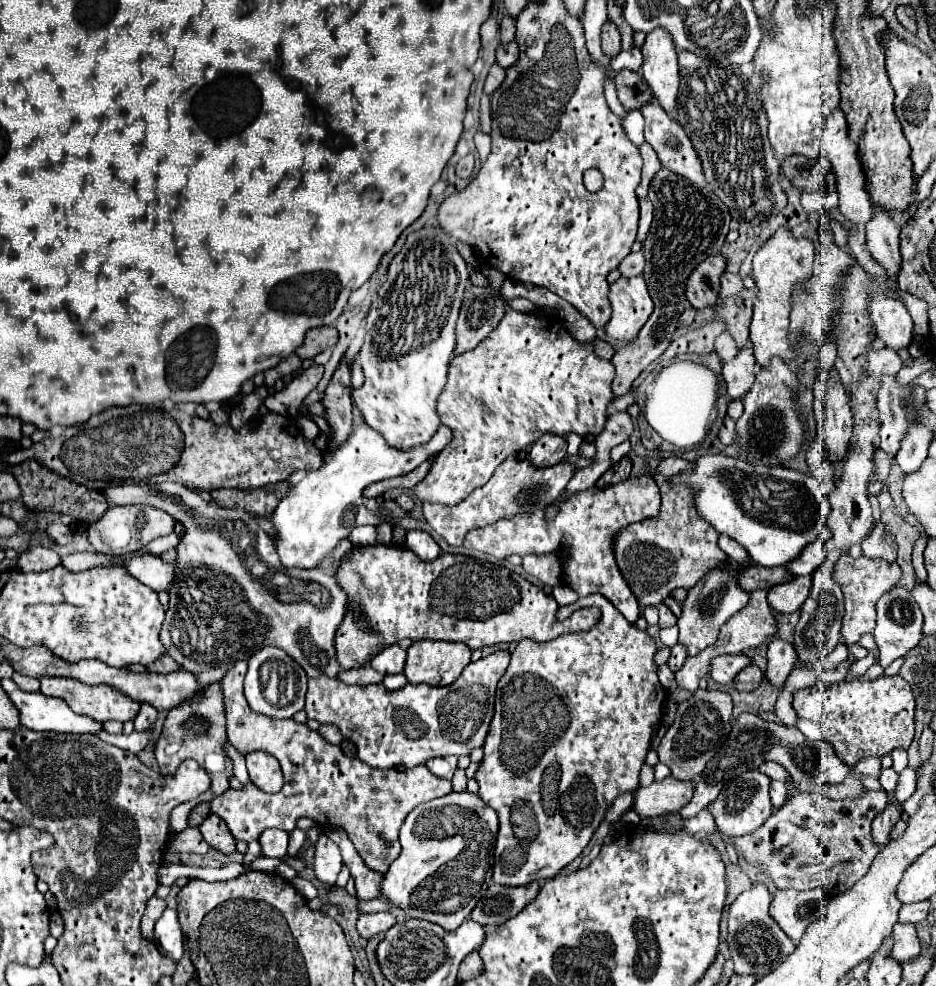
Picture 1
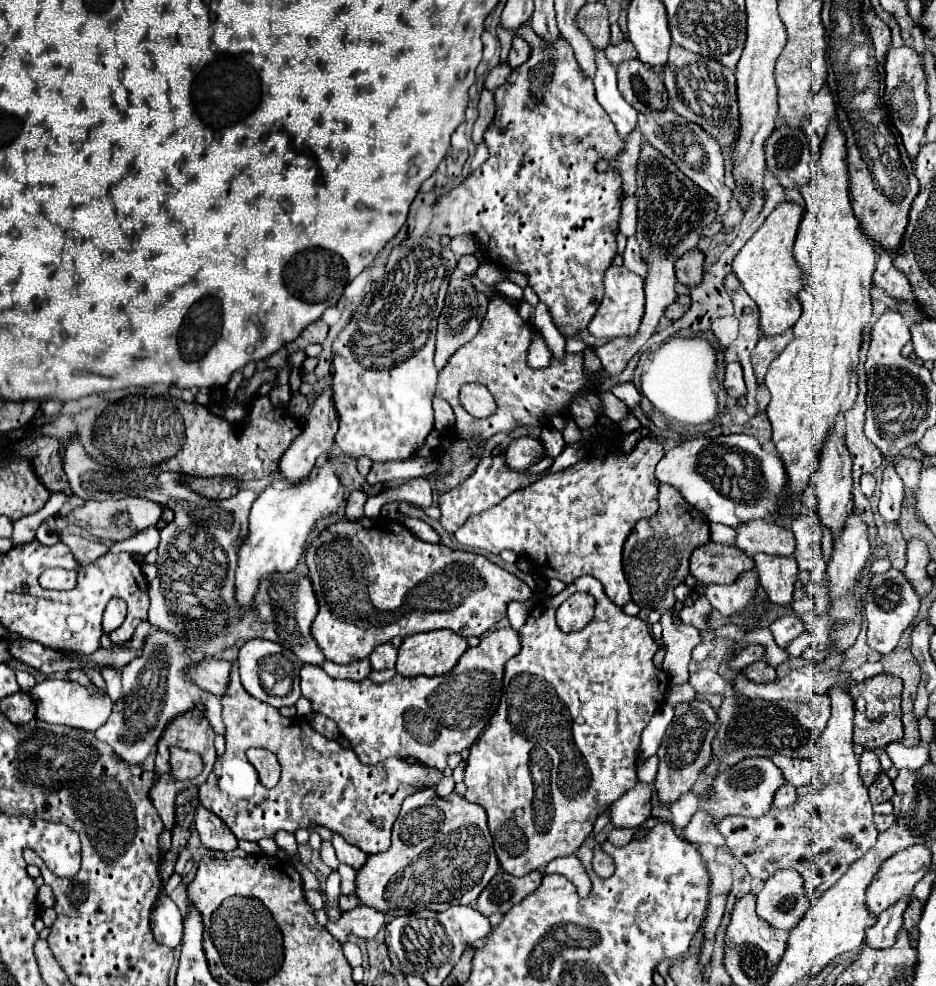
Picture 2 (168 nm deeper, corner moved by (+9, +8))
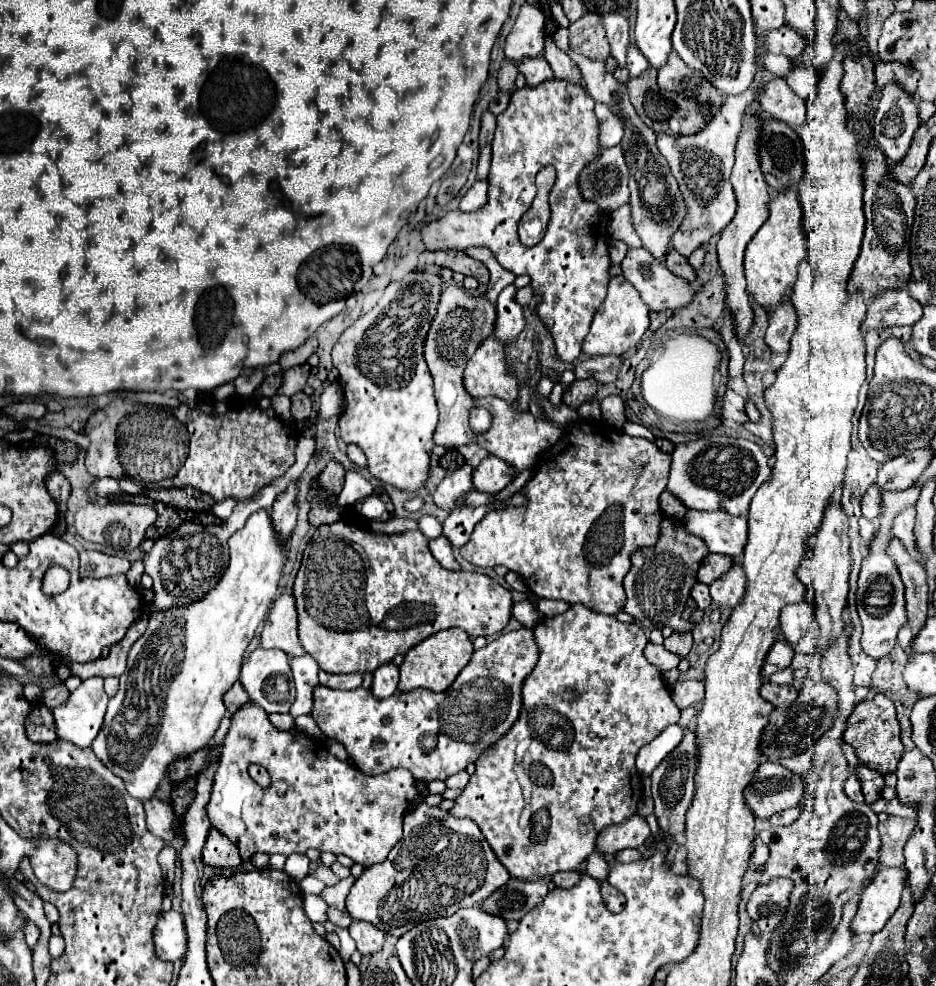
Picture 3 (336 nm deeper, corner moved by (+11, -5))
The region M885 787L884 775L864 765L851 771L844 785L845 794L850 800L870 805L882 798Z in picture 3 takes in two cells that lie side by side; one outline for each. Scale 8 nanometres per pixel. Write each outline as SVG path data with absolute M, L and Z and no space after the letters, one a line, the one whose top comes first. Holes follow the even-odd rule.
M859 765L858 768L852 772L856 773L861 781L864 803L873 805L879 798L882 798L881 794L886 787L884 775L864 765Z
M852 772L850 776L847 778L847 781L844 785L845 794L849 797L850 800L854 800L854 802L864 803L863 791L861 790L861 781L857 774Z

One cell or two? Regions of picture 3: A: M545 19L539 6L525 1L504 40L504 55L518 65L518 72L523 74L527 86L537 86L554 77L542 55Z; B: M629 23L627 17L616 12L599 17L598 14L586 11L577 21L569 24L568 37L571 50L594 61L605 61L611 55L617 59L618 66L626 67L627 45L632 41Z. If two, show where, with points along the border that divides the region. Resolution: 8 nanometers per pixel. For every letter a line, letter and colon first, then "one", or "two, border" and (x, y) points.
A: two, border (541, 55), (525, 56), (517, 64)
B: two, border (602, 17), (601, 21), (610, 54)

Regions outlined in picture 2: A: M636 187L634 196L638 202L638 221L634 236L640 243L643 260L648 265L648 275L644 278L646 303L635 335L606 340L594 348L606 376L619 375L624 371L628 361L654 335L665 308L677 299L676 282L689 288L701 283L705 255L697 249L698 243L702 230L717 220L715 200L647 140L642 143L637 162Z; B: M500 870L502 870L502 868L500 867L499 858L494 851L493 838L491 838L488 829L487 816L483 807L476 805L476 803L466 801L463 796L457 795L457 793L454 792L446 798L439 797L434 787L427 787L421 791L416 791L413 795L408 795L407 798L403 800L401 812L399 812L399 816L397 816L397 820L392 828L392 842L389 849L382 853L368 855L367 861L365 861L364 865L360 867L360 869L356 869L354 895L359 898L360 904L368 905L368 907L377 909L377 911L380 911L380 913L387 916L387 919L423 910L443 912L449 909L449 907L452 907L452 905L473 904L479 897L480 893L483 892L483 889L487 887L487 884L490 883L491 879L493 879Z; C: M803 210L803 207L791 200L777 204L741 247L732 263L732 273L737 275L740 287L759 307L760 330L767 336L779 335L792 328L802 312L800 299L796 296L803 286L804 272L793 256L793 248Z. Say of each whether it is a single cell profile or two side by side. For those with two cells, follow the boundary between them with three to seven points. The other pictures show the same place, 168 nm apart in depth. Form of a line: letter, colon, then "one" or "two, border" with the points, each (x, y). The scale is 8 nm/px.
A: two, border (696, 248), (687, 250), (674, 263), (673, 269), (677, 281)
B: one
C: one

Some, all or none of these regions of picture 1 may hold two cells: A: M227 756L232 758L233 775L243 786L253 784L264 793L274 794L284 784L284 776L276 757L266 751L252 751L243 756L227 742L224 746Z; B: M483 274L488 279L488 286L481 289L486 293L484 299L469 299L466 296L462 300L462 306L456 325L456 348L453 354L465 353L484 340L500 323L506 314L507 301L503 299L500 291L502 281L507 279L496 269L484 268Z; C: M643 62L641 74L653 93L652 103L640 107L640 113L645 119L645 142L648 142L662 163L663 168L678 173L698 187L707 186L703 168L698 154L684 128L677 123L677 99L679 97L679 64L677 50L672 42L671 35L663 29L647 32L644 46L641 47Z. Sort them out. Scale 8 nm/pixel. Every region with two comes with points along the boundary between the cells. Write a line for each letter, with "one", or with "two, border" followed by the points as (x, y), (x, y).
A: two, border (245, 756), (244, 764), (251, 783)
B: one
C: two, border (653, 102), (656, 102), (675, 119)

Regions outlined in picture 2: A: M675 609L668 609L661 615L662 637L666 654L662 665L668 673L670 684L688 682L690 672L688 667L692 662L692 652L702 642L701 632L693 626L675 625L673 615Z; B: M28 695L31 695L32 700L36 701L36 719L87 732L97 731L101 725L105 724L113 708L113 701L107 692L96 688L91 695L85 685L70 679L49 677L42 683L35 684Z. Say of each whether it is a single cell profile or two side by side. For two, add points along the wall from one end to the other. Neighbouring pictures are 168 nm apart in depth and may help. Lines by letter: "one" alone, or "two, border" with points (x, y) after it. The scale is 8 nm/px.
A: one
B: one

